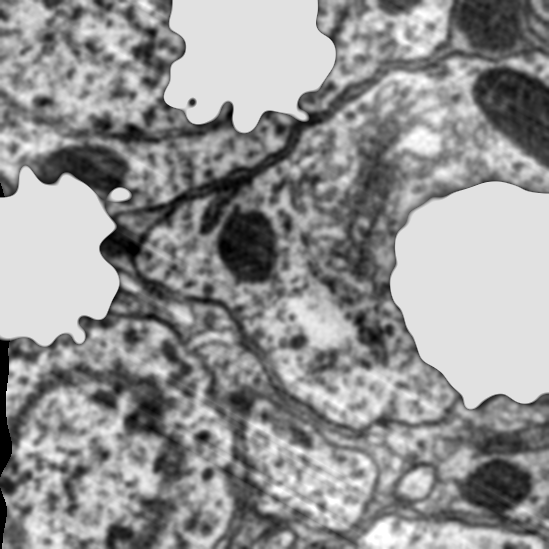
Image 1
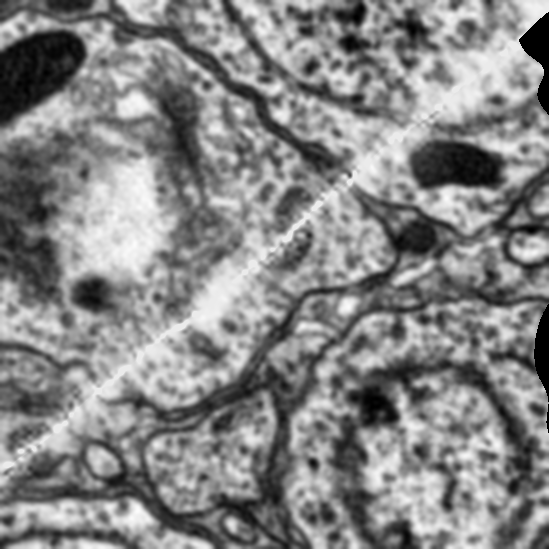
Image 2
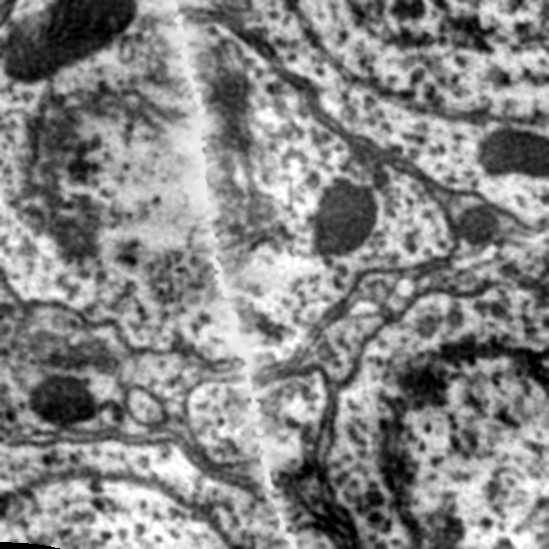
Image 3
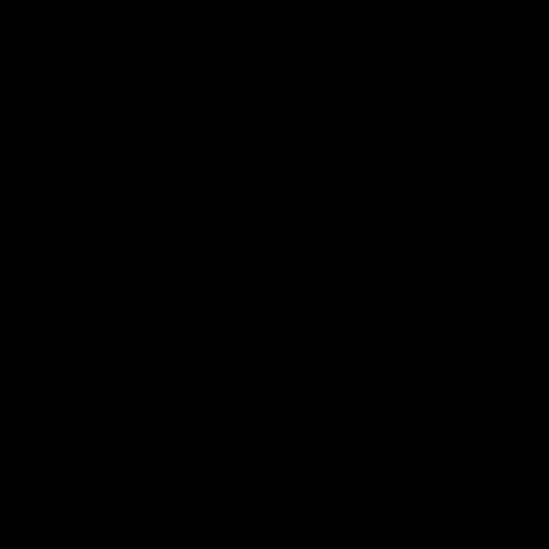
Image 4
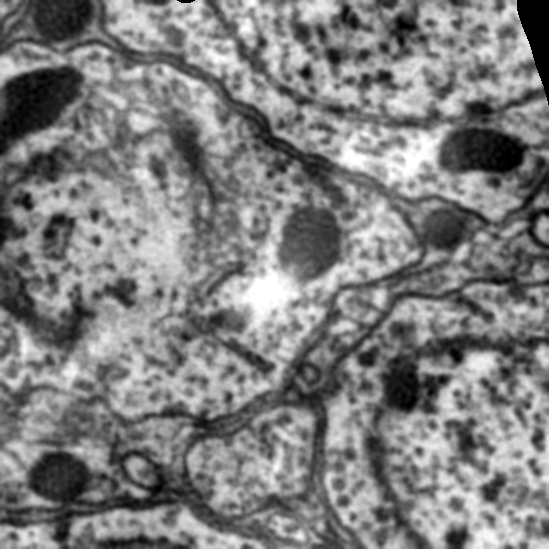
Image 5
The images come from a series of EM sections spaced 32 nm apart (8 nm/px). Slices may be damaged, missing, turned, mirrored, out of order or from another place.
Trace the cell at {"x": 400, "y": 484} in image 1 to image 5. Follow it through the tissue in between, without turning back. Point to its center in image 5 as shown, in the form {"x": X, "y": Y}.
{"x": 137, "y": 469}

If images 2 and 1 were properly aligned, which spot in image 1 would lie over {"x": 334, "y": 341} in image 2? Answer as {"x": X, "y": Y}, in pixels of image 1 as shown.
{"x": 193, "y": 349}

